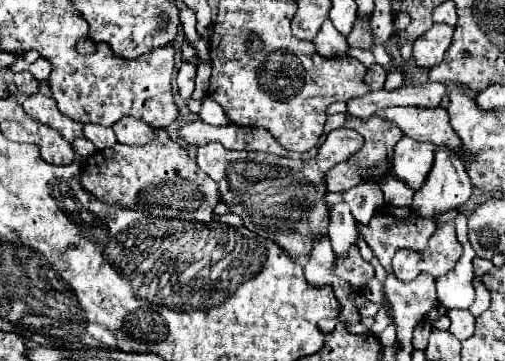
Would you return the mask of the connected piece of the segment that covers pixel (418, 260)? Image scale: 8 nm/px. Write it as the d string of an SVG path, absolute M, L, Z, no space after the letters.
M444 223L436 229L430 239L432 247L438 251L417 252L411 249L399 249L392 259L394 275L402 281L411 281L421 273L430 273L440 277L454 269L462 255L462 243L456 239L452 223Z

